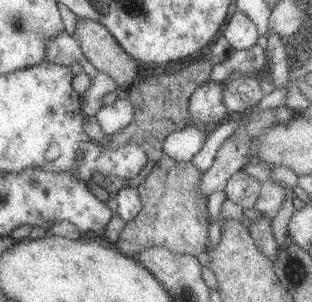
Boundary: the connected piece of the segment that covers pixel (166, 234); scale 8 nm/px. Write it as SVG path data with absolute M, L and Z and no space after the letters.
M164 152L154 164L144 182L137 187L143 207L131 221L125 224L117 243L114 245L122 254L136 260L137 255L145 248L162 247L181 255L198 256L208 250L210 220L207 217L207 198L201 194L199 182L202 172L198 171L191 161L178 161Z

